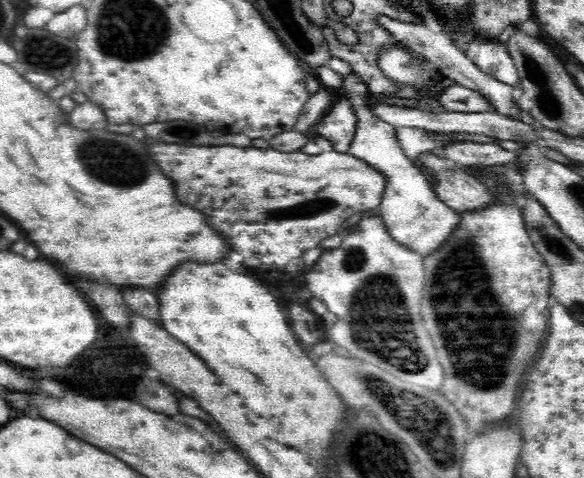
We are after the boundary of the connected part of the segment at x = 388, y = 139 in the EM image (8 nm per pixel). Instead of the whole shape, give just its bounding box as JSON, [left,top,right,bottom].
[342,72,462,257]

